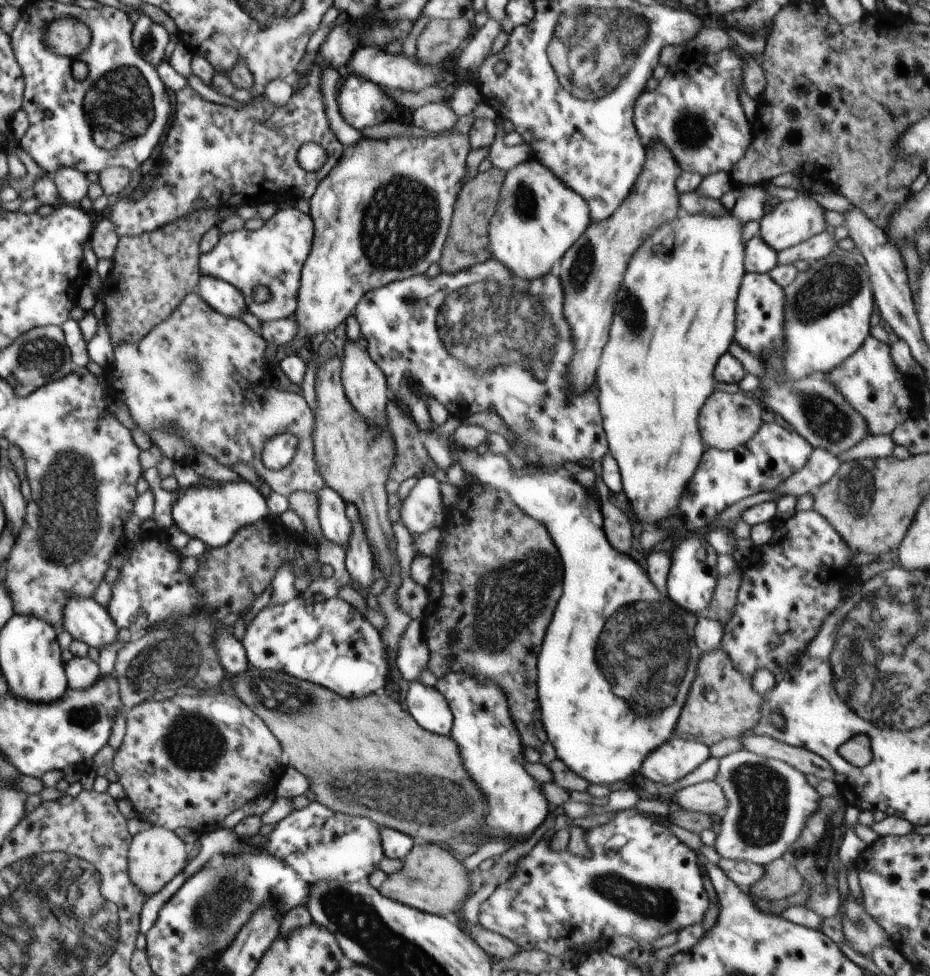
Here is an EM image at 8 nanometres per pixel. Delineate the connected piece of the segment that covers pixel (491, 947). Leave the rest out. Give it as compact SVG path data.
M456 910L453 917L455 922L464 922L466 932L476 941L476 944L488 954L489 957L497 959L510 959L520 951L518 944L512 944L512 940L500 936L497 932L492 932L479 925L471 925L464 921L463 910Z

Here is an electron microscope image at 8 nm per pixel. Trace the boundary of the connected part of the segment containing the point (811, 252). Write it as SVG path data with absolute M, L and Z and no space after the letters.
M832 230L820 232L797 246L777 252L777 264L790 264L796 260L814 261L833 254L838 234Z

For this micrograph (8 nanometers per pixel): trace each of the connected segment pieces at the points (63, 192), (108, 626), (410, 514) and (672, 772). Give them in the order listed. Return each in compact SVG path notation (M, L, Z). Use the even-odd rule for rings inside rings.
M63 167L52 175L61 202L79 205L88 195L89 181L86 175L71 167Z
M68 598L62 610L62 628L71 638L100 649L117 642L118 628L107 608L91 598Z
M424 474L398 506L398 520L413 537L418 537L434 526L441 528L449 510L442 501L440 482L435 476Z
M673 737L656 748L645 760L640 773L661 786L668 786L684 778L711 758L703 743Z

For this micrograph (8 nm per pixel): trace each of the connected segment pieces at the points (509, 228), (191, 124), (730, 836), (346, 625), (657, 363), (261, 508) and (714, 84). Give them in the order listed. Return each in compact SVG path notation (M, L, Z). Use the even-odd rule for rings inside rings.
M527 160L506 173L495 214L489 223L490 259L504 264L512 276L533 282L556 271L562 256L589 225L590 214L582 196L564 186L547 167Z
M349 20L336 25L327 35L324 44L318 50L316 64L310 68L310 72L300 80L300 90L294 92L292 98L285 106L274 106L270 100L256 100L252 104L247 104L244 108L233 108L228 104L214 104L204 100L194 88L188 84L176 92L176 113L172 126L168 128L168 136L161 149L157 167L160 174L156 176L152 188L146 192L144 198L130 202L128 196L117 200L110 206L109 217L114 226L116 234L121 239L124 236L138 236L145 233L156 232L158 228L164 228L166 224L180 220L188 216L190 212L198 210L226 210L226 208L239 209L245 205L258 207L263 203L275 203L280 205L291 205L300 200L310 201L318 184L328 176L328 172L340 161L344 154L345 147L332 132L330 120L326 115L324 106L324 96L322 96L322 84L320 84L320 74L322 74L322 64L330 64L337 69L340 66L348 66L352 54L361 46L360 36L364 34L364 20ZM307 143L320 144L328 160L326 164L316 170L307 172L298 166L296 162L298 150Z
M744 750L719 759L714 781L728 798L725 813L715 827L714 848L728 860L749 861L764 867L778 860L802 834L806 820L818 810L816 806L820 806L820 794L796 768Z
M299 593L296 598L284 604L267 604L250 624L246 625L241 644L252 667L284 672L297 680L326 686L342 696L358 696L358 698L368 696L383 691L390 680L388 674L390 658L386 644L381 641L380 633L354 606L339 597L318 603L306 600L304 594Z
M730 211L723 216L712 216L705 214L687 214L685 217L674 218L672 222L660 224L642 244L640 248L636 248L636 252L632 254L632 258L628 260L628 272L624 274L624 282L622 288L618 292L618 300L614 304L614 322L610 328L610 336L608 344L604 346L598 368L596 368L596 380L598 380L598 406L602 416L602 426L606 434L609 452L613 458L616 458L619 470L622 472L621 480L623 491L628 496L628 502L636 514L636 518L640 522L646 524L656 524L664 518L668 518L680 504L680 496L686 490L690 478L694 476L694 470L700 462L704 450L700 432L698 432L698 412L704 406L706 398L714 392L714 366L718 362L718 358L728 352L730 344L732 344L732 336L734 336L734 302L738 296L738 290L742 278L744 277L744 258L745 258L745 244L742 238L743 225L734 214Z
M244 479L219 483L202 480L202 483L176 491L178 496L172 506L172 519L174 526L186 532L191 539L202 540L208 549L225 546L242 526L250 526L269 514L267 500L260 490Z
M732 47L724 48L716 54L685 52L682 59L668 68L659 81L658 88L643 91L634 104L634 128L647 153L652 144L662 144L670 150L682 172L692 172L709 176L718 172L730 172L746 156L753 142L749 121L740 104L739 88L743 83L744 65L741 56Z

